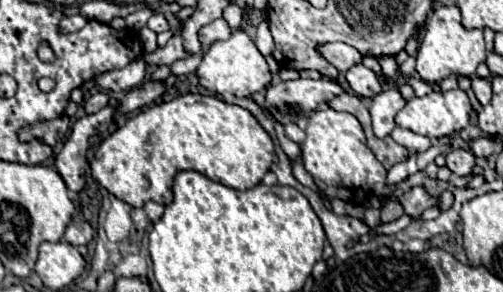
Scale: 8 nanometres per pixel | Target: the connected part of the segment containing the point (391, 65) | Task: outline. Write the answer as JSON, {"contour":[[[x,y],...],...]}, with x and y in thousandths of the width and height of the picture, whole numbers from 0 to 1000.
{"contour":[[[755,188],[755,195],[748,195],[748,202],[751,202],[751,216],[755,216],[755,229],[759,229],[763,257],[779,271],[779,264],[787,257],[787,243],[791,243],[787,195],[779,195],[779,188]]]}

